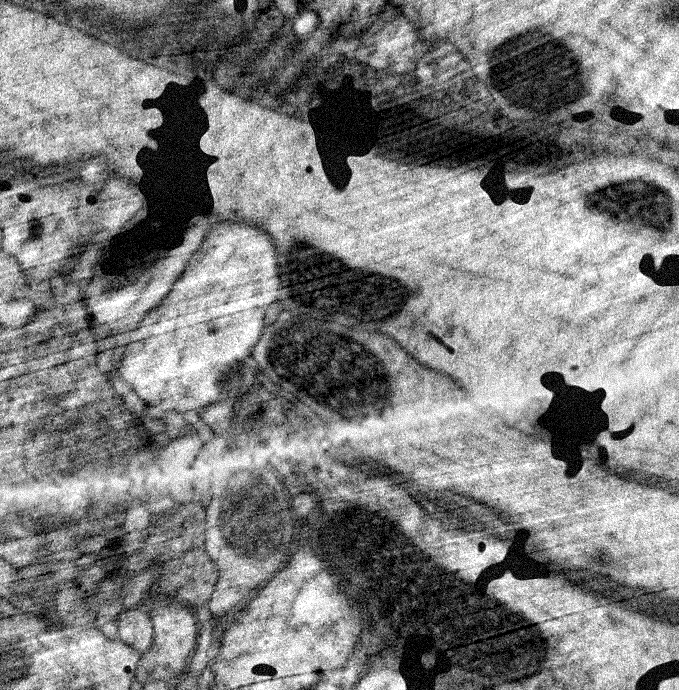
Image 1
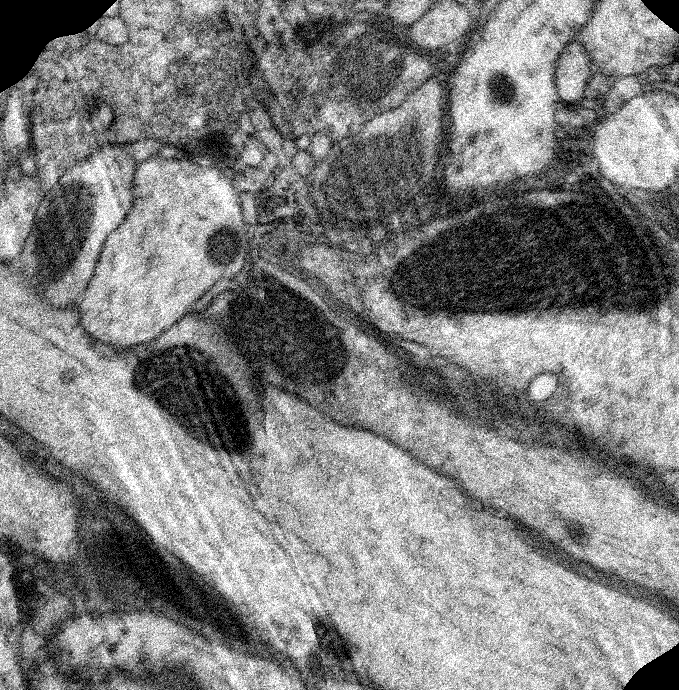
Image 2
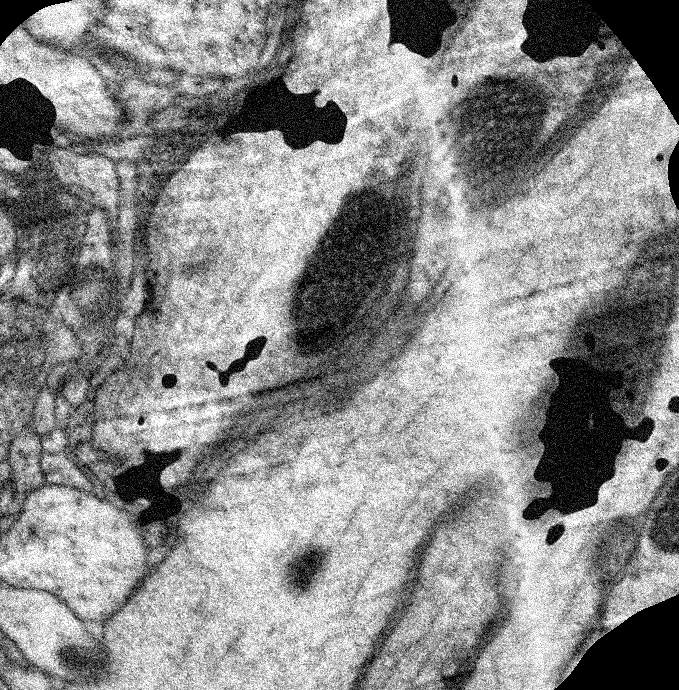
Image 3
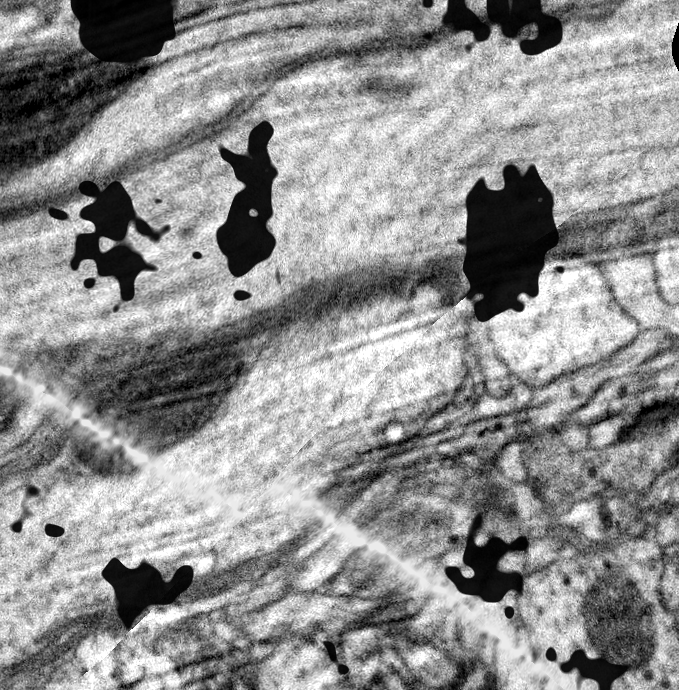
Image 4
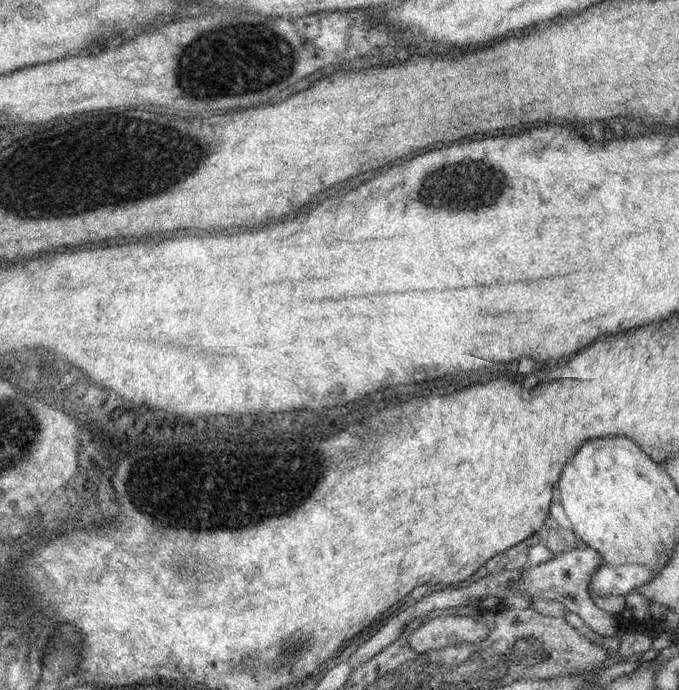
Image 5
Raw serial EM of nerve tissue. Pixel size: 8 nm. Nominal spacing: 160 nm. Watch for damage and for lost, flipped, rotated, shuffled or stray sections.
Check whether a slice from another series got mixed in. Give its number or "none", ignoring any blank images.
none

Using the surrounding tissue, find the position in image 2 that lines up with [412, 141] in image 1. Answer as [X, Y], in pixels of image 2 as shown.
[131, 556]

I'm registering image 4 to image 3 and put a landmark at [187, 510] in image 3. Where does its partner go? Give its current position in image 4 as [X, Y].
[389, 295]

